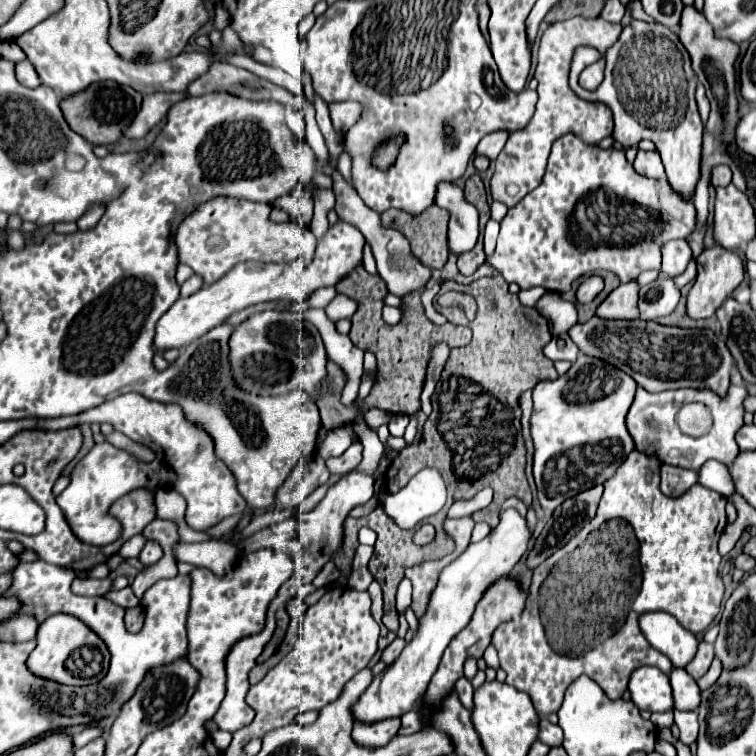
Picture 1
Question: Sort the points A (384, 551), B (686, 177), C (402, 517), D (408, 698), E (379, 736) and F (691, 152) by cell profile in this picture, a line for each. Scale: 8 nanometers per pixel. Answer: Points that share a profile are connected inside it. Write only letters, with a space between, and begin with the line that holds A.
A
B F
C
D
E

